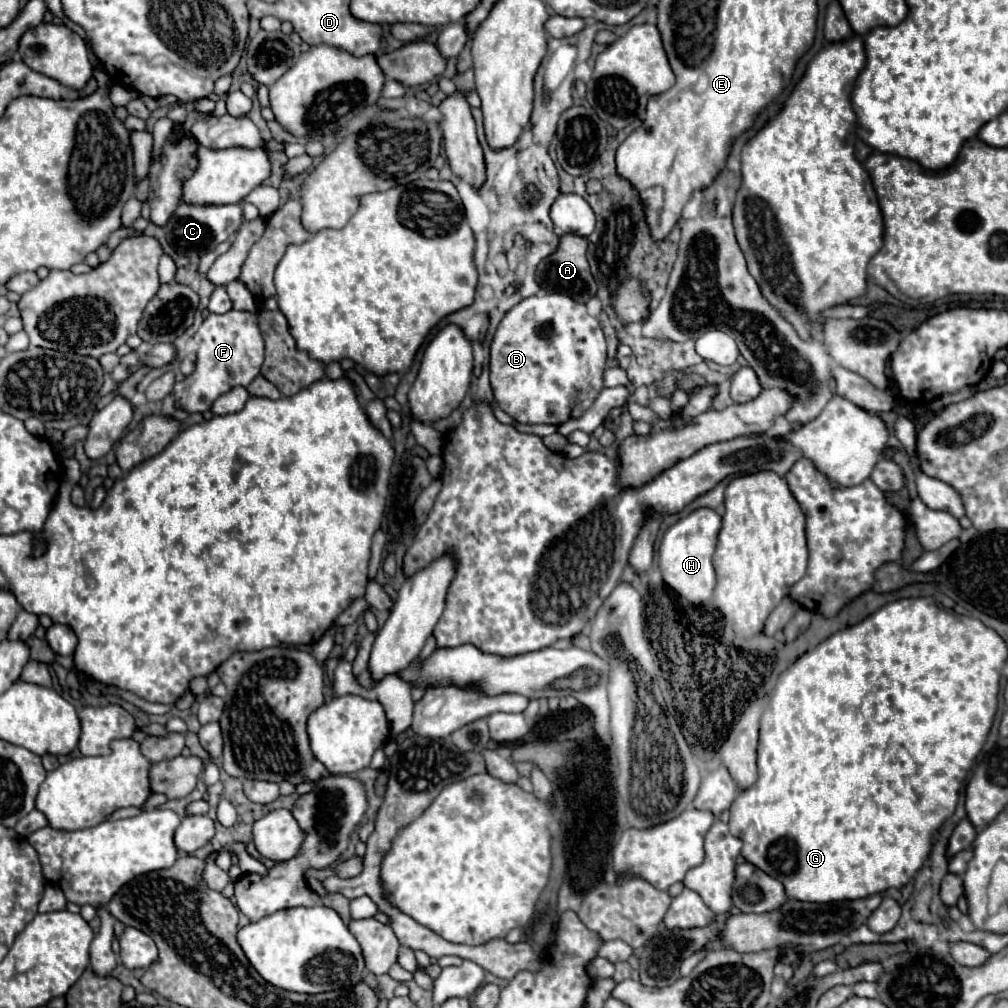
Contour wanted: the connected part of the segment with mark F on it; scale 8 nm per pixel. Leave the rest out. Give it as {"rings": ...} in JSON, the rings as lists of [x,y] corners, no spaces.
{"rings":[[[230,310],[226,314],[210,314],[194,334],[194,342],[198,344],[196,370],[184,380],[176,382],[172,388],[174,400],[182,410],[190,414],[210,410],[216,398],[234,386],[248,386],[260,374],[260,366],[264,362],[264,340],[258,330],[256,314],[238,310]]]}

